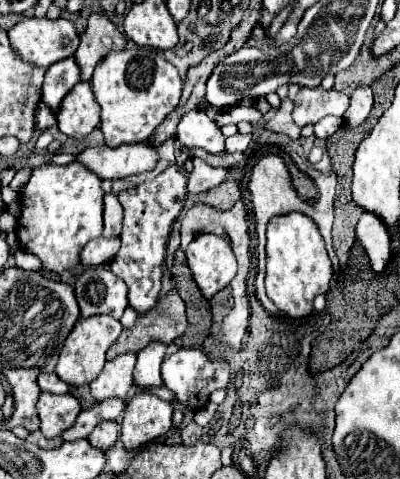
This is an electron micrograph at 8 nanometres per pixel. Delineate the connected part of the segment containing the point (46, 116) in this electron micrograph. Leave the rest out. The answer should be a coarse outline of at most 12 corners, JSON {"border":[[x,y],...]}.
{"border":[[40,104],[36,128],[46,130],[56,124],[46,104]]}

